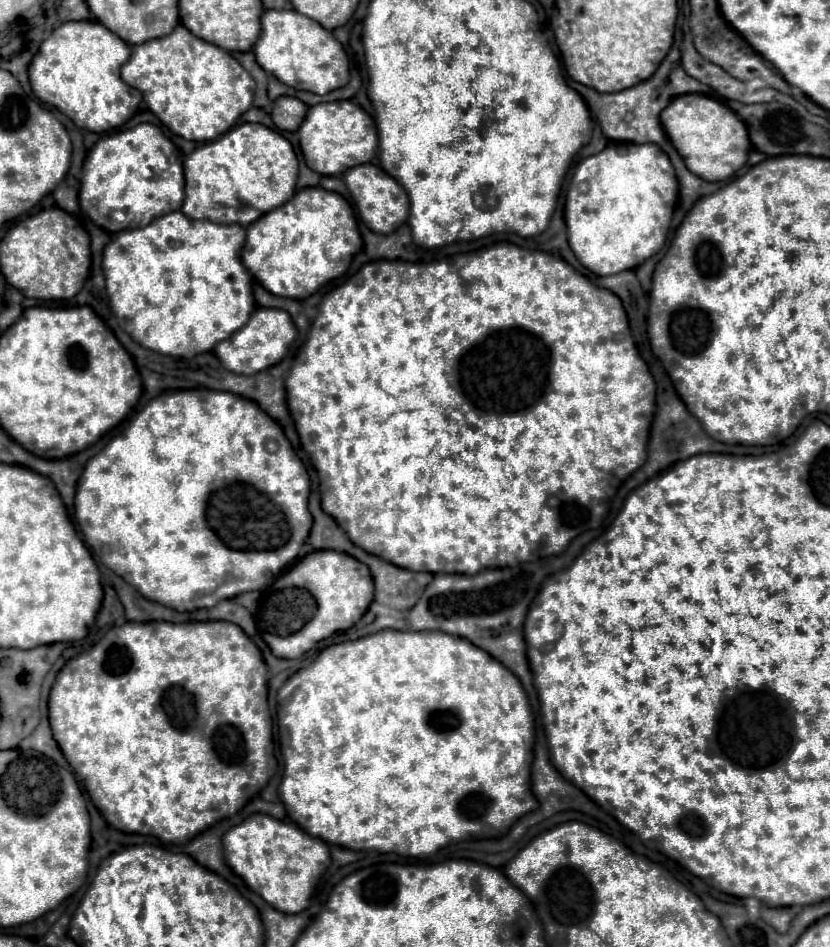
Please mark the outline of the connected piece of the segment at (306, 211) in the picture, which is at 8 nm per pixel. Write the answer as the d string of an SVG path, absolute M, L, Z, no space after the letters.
M314 186L298 190L292 200L266 212L258 222L248 226L242 262L268 292L304 300L326 282L340 278L360 248L362 238L348 200Z

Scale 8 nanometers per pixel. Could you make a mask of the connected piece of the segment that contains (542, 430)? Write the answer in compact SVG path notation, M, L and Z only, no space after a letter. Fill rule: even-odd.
M497 243L489 248L455 254L450 256L450 261L435 260L426 264L383 259L364 264L350 282L324 296L310 336L286 378L288 408L296 422L300 442L324 482L324 512L344 522L342 526L348 538L362 550L416 572L476 574L484 568L514 566L562 554L570 538L574 538L574 534L578 536L584 526L564 526L564 516L560 516L558 508L548 506L548 498L556 494L564 500L564 494L558 492L566 490L566 496L578 500L582 506L588 506L592 498L598 502L608 500L616 494L620 484L646 462L646 444L656 410L656 382L628 332L624 306L614 292L598 287L566 264L566 260L546 252L530 252L511 243ZM366 510L376 514L376 518L372 518L376 528L366 526L368 520L356 520L364 516Z

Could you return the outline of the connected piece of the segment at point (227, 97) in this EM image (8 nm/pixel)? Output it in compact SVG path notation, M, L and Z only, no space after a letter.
M182 24L176 26L174 32L168 36L134 46L130 60L122 66L122 80L144 94L148 108L160 118L164 126L168 126L174 134L196 142L212 140L230 130L236 120L252 106L256 90L252 76L240 66L240 62L236 62L230 52L190 34L190 30L186 30L186 26Z

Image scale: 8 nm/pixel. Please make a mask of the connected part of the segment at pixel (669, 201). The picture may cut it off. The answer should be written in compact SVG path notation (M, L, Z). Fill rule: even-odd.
M618 142L582 160L566 194L568 242L590 272L610 276L640 266L666 242L678 180L668 154L656 144Z

